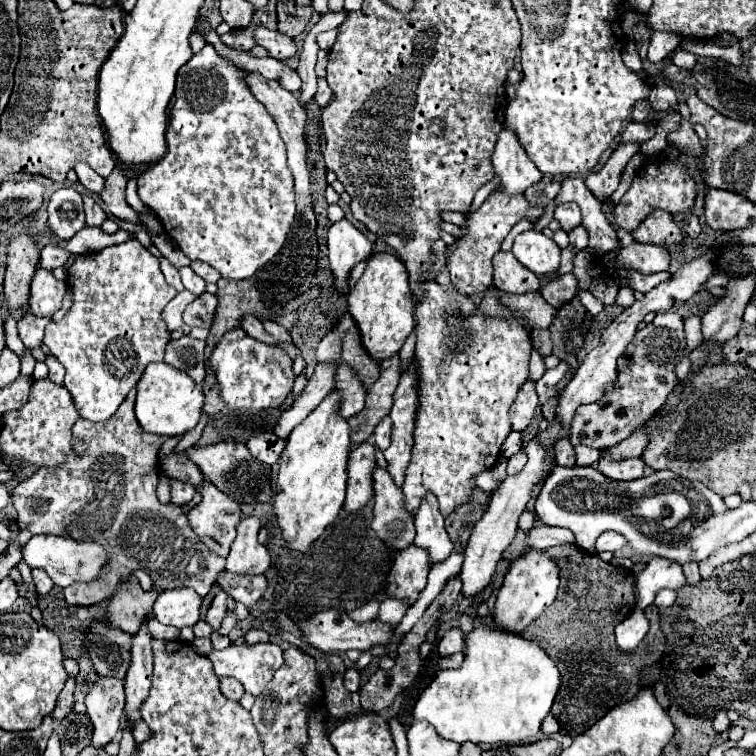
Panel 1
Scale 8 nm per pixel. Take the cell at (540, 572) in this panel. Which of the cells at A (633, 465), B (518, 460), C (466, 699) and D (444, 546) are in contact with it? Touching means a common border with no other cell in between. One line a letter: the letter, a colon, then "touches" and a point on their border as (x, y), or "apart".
A: apart
B: apart
C: touches (505, 630)
D: apart

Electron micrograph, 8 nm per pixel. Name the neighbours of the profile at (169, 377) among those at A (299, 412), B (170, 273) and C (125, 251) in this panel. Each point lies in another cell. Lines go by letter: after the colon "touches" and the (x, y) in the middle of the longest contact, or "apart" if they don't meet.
A: apart
B: apart
C: touches (144, 369)

